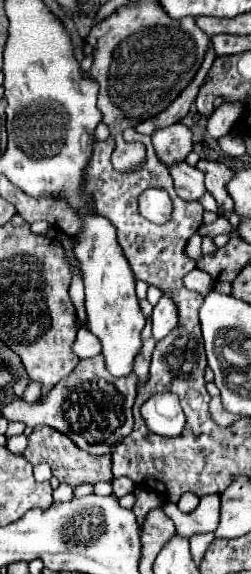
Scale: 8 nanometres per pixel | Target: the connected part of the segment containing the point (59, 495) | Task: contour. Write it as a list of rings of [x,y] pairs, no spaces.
[[[60,483],[53,491],[53,501],[70,501],[73,496],[73,487],[69,484]]]

